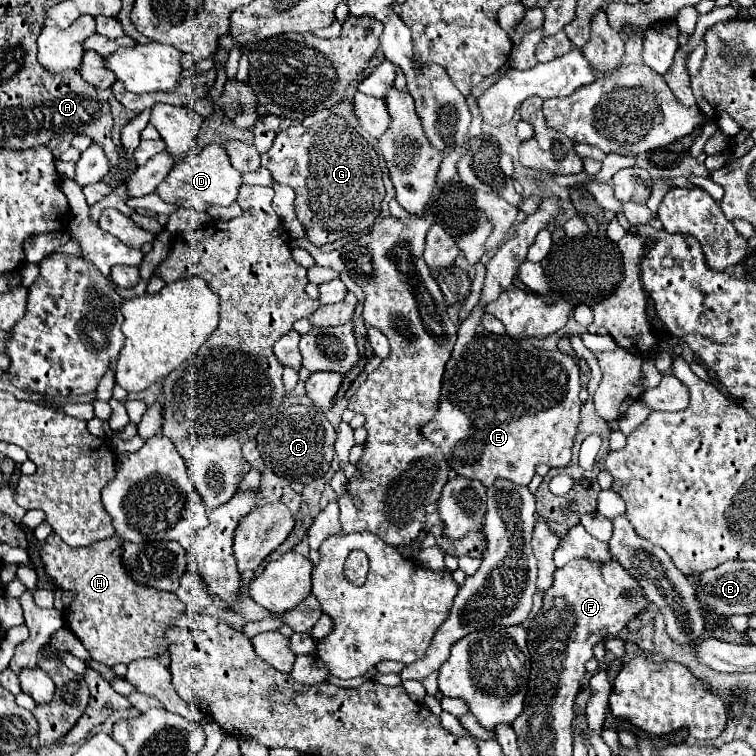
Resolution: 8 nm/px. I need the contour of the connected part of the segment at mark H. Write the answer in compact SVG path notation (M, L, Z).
M51 533L41 547L41 561L47 575L59 589L75 595L71 605L63 611L63 619L89 651L91 659L107 667L117 663L129 665L135 659L147 657L163 659L163 629L165 625L173 625L173 617L185 609L177 593L145 587L131 579L121 555L123 541L117 535L85 549L73 549L59 535Z

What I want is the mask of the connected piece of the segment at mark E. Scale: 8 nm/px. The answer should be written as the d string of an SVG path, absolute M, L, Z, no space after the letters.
M549 197L541 203L541 207L529 215L523 223L517 225L517 233L501 245L501 249L495 251L491 261L487 263L487 273L481 289L481 299L473 313L461 321L457 331L457 343L451 353L451 359L445 365L443 383L441 383L441 397L437 413L431 421L427 421L421 427L423 437L427 437L433 445L437 445L445 461L456 475L469 477L481 481L485 487L491 487L495 479L509 479L515 485L529 485L529 481L535 475L535 467L539 463L545 463L549 467L567 467L571 461L571 447L577 435L579 427L579 411L581 411L581 399L579 399L579 365L577 361L561 353L559 349L547 351L543 347L535 347L529 341L513 341L507 343L507 337L491 335L483 329L481 317L485 313L485 305L495 301L501 291L505 291L515 277L517 267L525 261L527 249L533 245L535 235L551 225L551 221L557 219L557 199Z

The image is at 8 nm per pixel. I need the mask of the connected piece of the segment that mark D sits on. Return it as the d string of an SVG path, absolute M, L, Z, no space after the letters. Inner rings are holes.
M207 145L195 157L183 159L171 167L165 181L157 187L157 195L165 203L177 203L187 209L207 211L211 205L231 205L241 187L241 173L231 165L221 145Z

